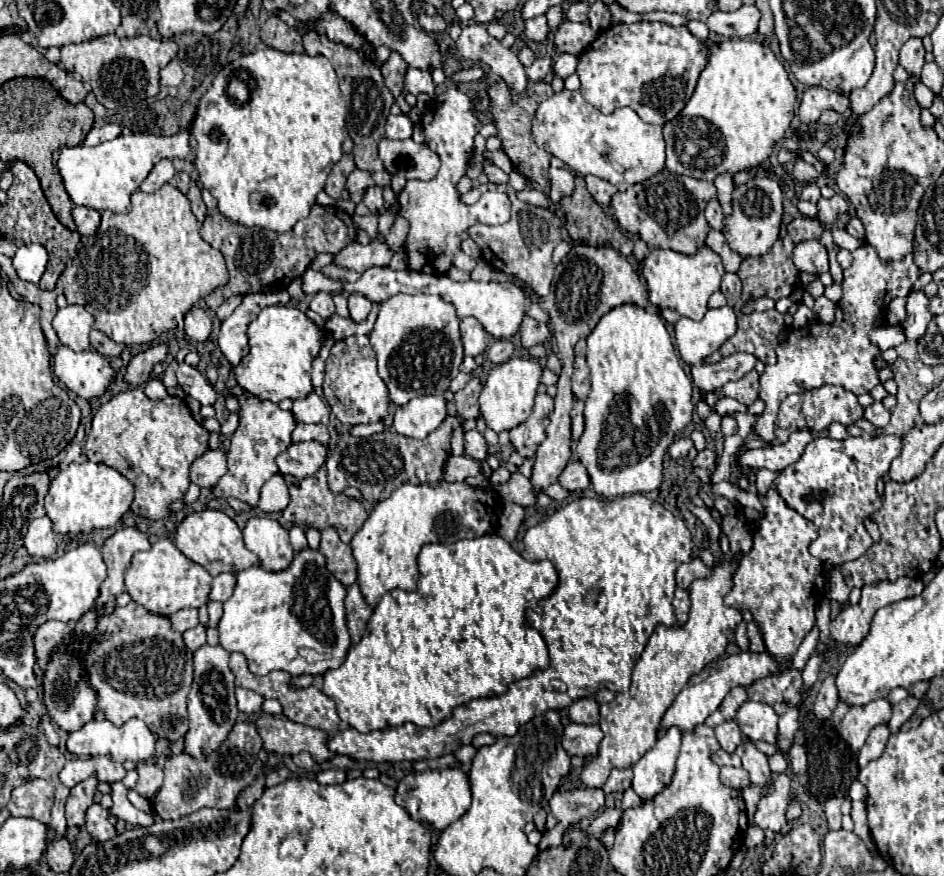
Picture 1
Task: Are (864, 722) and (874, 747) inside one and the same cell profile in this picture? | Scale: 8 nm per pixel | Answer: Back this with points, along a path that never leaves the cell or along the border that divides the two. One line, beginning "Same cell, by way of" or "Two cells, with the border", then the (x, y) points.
Two cells, with the border (857, 753), (860, 751), (860, 748), (864, 746), (866, 740), (868, 739), (868, 736), (870, 735), (870, 732), (876, 726), (887, 725)

